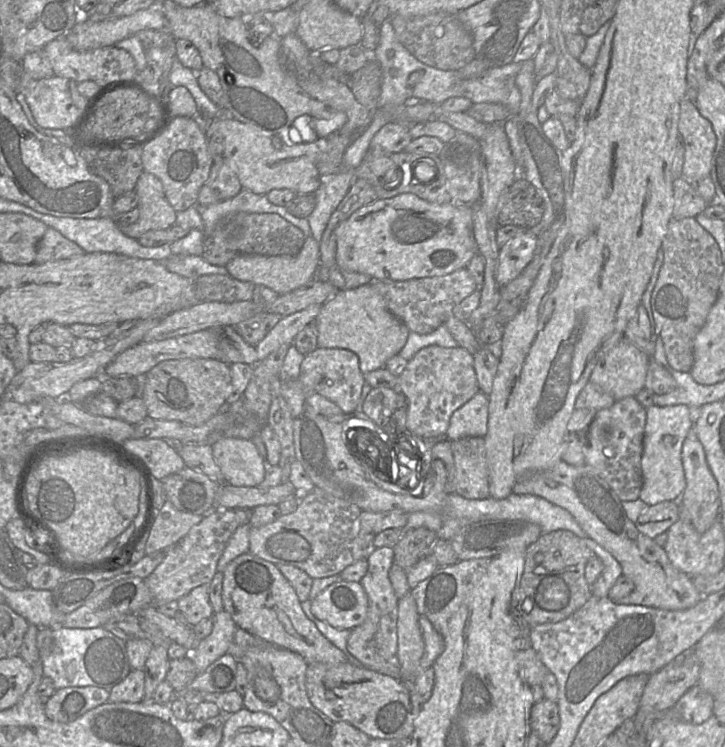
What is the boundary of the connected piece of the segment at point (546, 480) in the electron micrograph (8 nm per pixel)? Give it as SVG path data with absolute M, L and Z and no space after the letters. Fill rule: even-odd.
M561 460L549 469L529 472L516 482L513 492L534 495L564 508L590 538L620 563L622 575L633 581L634 590L623 598L613 600L617 604L684 610L702 599L703 595L695 588L691 578L672 565L663 547L639 532L636 524L628 518L617 494L587 464L573 466Z

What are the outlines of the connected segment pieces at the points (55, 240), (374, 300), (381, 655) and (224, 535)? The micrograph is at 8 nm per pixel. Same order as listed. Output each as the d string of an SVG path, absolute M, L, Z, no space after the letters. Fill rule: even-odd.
M54 228L47 230L37 245L34 263L43 264L50 261L68 259L86 253L75 242L64 237Z
M370 284L355 289L337 291L333 297L321 305L314 327L317 332L318 348L339 348L353 351L359 357L360 370L364 375L384 367L390 358L399 354L410 333L408 327L389 311L384 298Z
M390 547L372 548L367 556L368 569L360 584L368 597L365 620L351 630L347 650L363 667L393 678L401 678L401 665L397 657L398 598L389 579L394 551Z
M213 508L167 553L163 561L146 578L154 604L178 601L191 590L208 585L217 573L217 564L235 530L250 521L251 510Z

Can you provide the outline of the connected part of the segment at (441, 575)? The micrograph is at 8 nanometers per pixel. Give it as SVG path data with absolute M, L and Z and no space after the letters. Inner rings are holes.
M492 557L460 560L452 565L439 566L429 577L411 589L410 593L416 601L419 615L426 616L442 637L447 634L450 618L485 574L491 559Z

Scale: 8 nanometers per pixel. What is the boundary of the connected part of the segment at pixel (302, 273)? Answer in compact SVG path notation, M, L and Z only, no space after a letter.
M307 237L302 249L296 256L264 256L259 254L244 254L235 257L226 265L230 276L239 281L263 285L278 295L291 292L309 282L319 267L319 243L313 237Z

